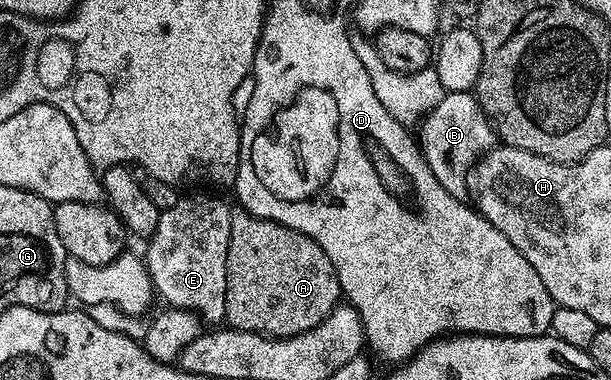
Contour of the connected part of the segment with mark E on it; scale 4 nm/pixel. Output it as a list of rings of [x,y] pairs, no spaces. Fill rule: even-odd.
[[[199,193],[197,197],[182,198],[171,209],[160,212],[157,229],[151,235],[145,254],[147,271],[154,283],[156,294],[165,299],[168,306],[194,311],[206,324],[220,324],[225,318],[225,293],[228,287],[228,249],[229,236],[234,215],[223,200]]]

